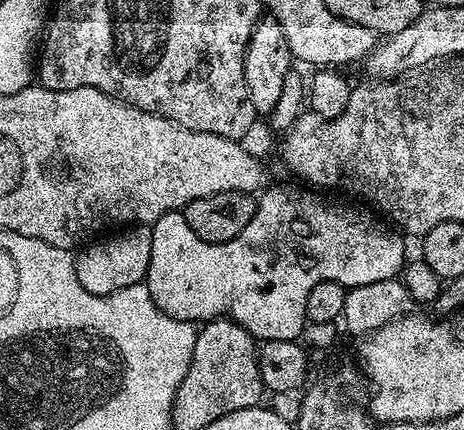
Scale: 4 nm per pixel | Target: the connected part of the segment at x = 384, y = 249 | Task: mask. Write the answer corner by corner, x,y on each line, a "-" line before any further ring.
294,184
267,187
257,197
252,222
248,222
248,226
244,226
236,238
223,244
204,242
204,238
200,238
200,234
188,226
181,211
169,212
155,220
150,228
152,258
148,262
144,281
148,286
148,294
152,294
152,302
156,302
161,312
177,320
234,320
244,326
244,330
248,330
248,334
252,334
258,342
298,340
302,327
308,324
308,293
312,286
316,286
316,282
331,280
340,282
345,288
368,286
368,282
393,280
406,267
407,241
393,227
383,223
373,211
357,203
341,204
338,200
329,200
326,197
329,195

